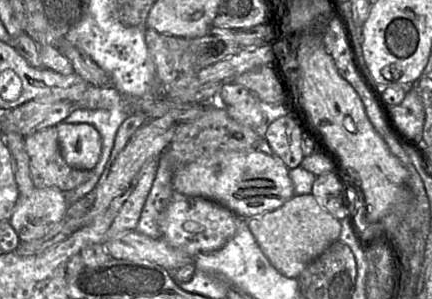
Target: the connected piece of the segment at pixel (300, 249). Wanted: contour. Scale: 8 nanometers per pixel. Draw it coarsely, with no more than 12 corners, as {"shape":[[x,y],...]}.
{"shape":[[312,194],[246,220],[282,275],[297,278],[338,240]]}

